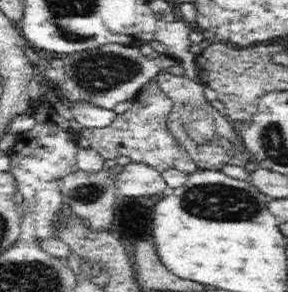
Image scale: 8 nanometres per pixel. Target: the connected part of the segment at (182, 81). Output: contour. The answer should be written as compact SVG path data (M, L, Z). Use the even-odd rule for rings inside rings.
M168 72L159 73L155 77L155 82L163 90L163 93L167 94L167 97L173 101L171 112L167 116L167 129L187 149L199 169L221 171L221 168L227 163L245 166L251 157L237 141L237 134L233 131L230 120L225 113L217 111L205 99L204 89L206 85L203 82L198 83L187 77L186 74L177 76ZM233 146L235 150L228 149L228 147L233 148Z

